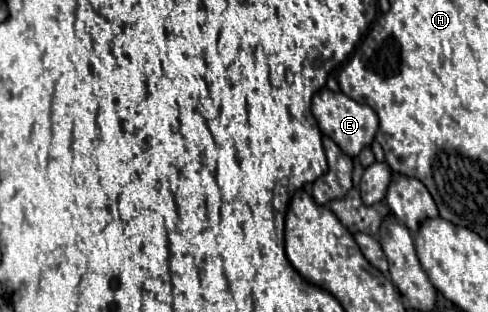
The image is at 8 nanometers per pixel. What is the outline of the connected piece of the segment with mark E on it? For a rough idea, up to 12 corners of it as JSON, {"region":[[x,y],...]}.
{"region":[[327,87],[313,95],[321,133],[357,157],[377,133],[369,105]]}

